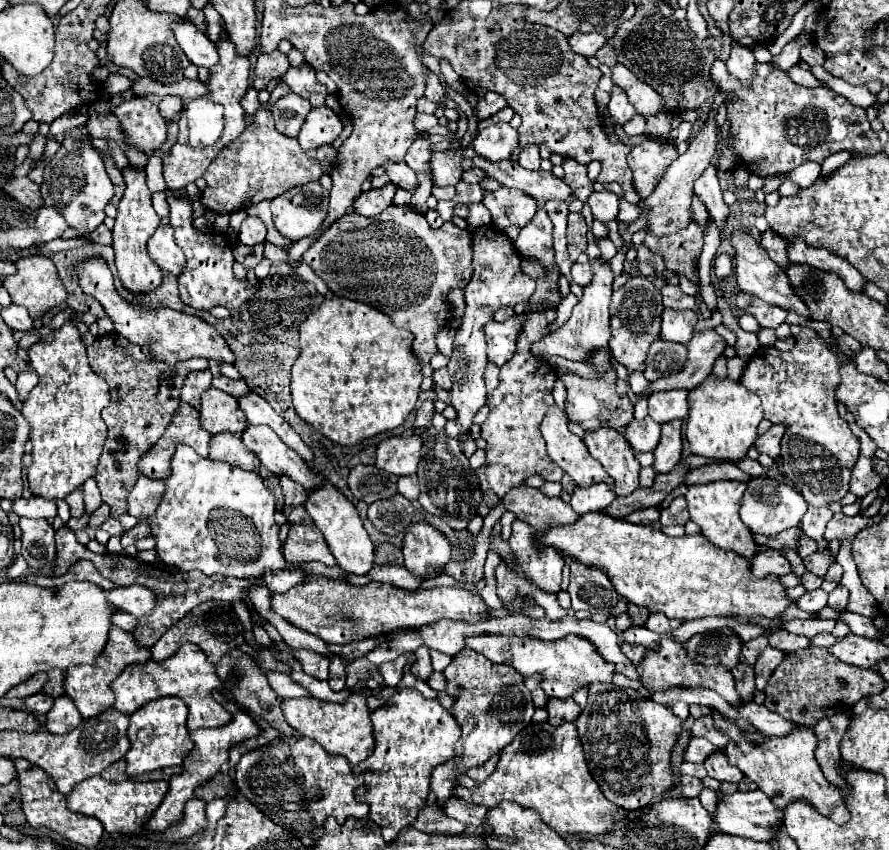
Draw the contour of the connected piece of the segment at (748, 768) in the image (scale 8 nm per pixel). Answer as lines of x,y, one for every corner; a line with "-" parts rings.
714,710
714,716
712,716
712,718
714,718
716,728
718,728
720,732
724,732
728,738
732,738
732,744
728,744
726,750
724,750
724,754
726,754
728,760
730,760
730,764
736,766
736,768
740,768
740,772
742,772
746,778
750,778
752,782
756,782
758,790
762,790
764,794
768,794
770,800
772,800
778,808
786,808
788,804
792,804
792,802
796,802
796,800
806,800
806,802
812,804
822,816
834,820
836,824
846,824
846,822
848,822
850,812
848,812
848,808
846,808
846,804
844,804
842,792
840,792
836,786
832,786
832,784
824,778
824,774
822,774
822,770
820,770
820,766
818,766
818,762
816,762
816,758
814,758
816,736
814,736
814,730
812,730
812,728
806,728
806,726
796,728
796,730
794,730
790,736
786,736
786,738
768,738
768,736
766,736
766,742
764,742
764,744
754,746
754,744
748,744
748,742
744,740
744,736
742,736
744,732
742,732
736,724
728,722
728,720
726,720
724,716
720,716
716,710

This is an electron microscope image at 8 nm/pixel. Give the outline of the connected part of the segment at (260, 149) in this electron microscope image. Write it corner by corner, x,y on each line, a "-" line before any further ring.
260,108
254,122
246,118
246,130
240,138
230,142
204,172
206,190
202,192
202,204
216,214
230,214
240,208
248,208
262,200
274,200
290,188
302,186
306,182
316,182
320,176
328,174
332,160
336,160
334,146
322,146
316,150
302,150
296,138
280,134
274,126
270,110

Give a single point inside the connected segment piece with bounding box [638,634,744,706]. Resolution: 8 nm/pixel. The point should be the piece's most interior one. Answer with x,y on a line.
669,668

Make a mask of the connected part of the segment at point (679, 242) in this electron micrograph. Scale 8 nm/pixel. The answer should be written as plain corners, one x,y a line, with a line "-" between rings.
696,222
664,238
646,234
644,240
644,246
650,248
650,252
664,256
664,262
670,270
674,270
674,264
676,264
676,272
678,272
678,262
680,262
680,274
686,276
696,286
700,284
700,278
696,272
696,260
700,258
702,244
704,244
704,234

